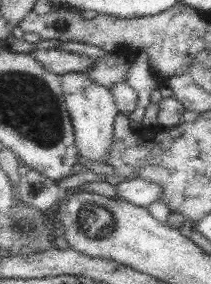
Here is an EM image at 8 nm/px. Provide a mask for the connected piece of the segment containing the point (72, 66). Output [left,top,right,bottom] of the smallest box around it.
[29,49,94,75]

